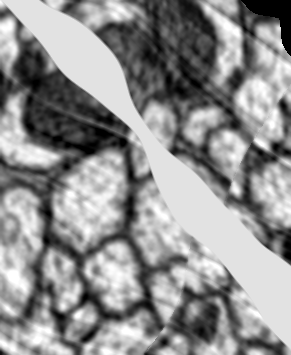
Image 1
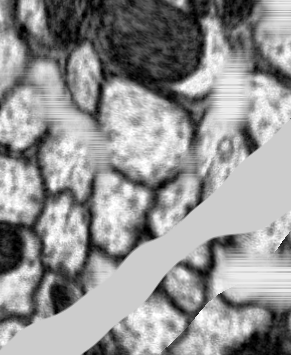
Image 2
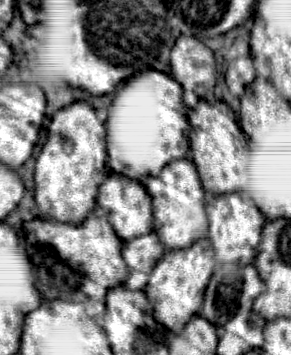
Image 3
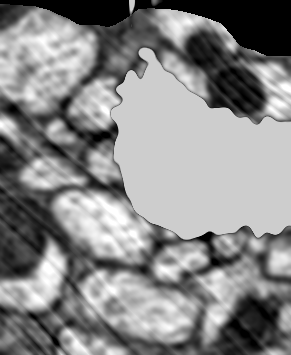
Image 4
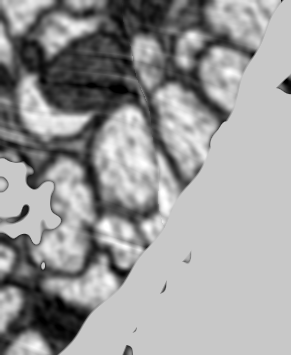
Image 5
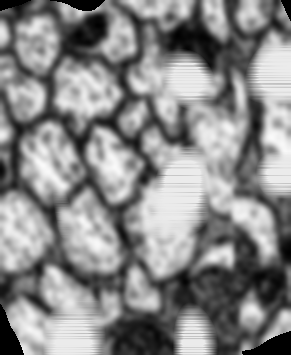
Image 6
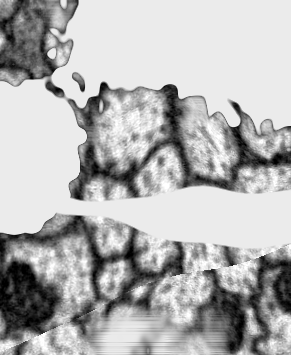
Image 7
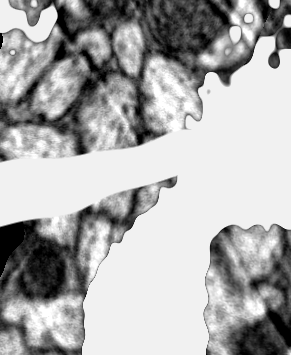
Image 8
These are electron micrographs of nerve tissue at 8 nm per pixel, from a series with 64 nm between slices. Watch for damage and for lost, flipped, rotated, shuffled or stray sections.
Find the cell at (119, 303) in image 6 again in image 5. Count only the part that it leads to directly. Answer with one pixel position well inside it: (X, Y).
(190, 43)

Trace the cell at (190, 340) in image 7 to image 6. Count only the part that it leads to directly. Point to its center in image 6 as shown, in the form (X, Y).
(36, 44)

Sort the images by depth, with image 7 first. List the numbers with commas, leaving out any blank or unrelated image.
7, 3, 4, 5, 2, 1, 8, 6

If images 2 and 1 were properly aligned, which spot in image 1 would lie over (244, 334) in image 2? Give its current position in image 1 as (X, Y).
(5, 348)

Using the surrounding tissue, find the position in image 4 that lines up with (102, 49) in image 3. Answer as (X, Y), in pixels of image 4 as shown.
(25, 258)

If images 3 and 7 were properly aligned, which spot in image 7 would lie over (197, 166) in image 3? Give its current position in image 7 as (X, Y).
(184, 148)

